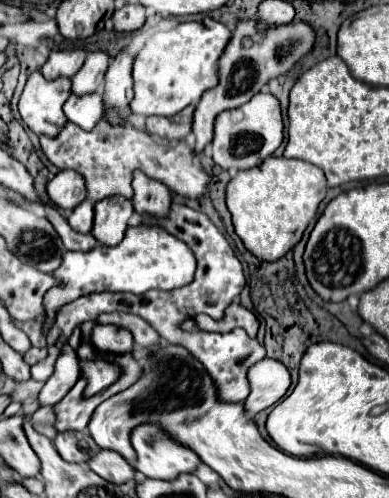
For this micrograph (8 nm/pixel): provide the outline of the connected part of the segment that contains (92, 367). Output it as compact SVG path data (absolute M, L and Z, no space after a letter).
M83 362L81 372L87 378L85 396L93 396L93 394L105 390L121 374L121 370L115 364L107 364L107 362Z

